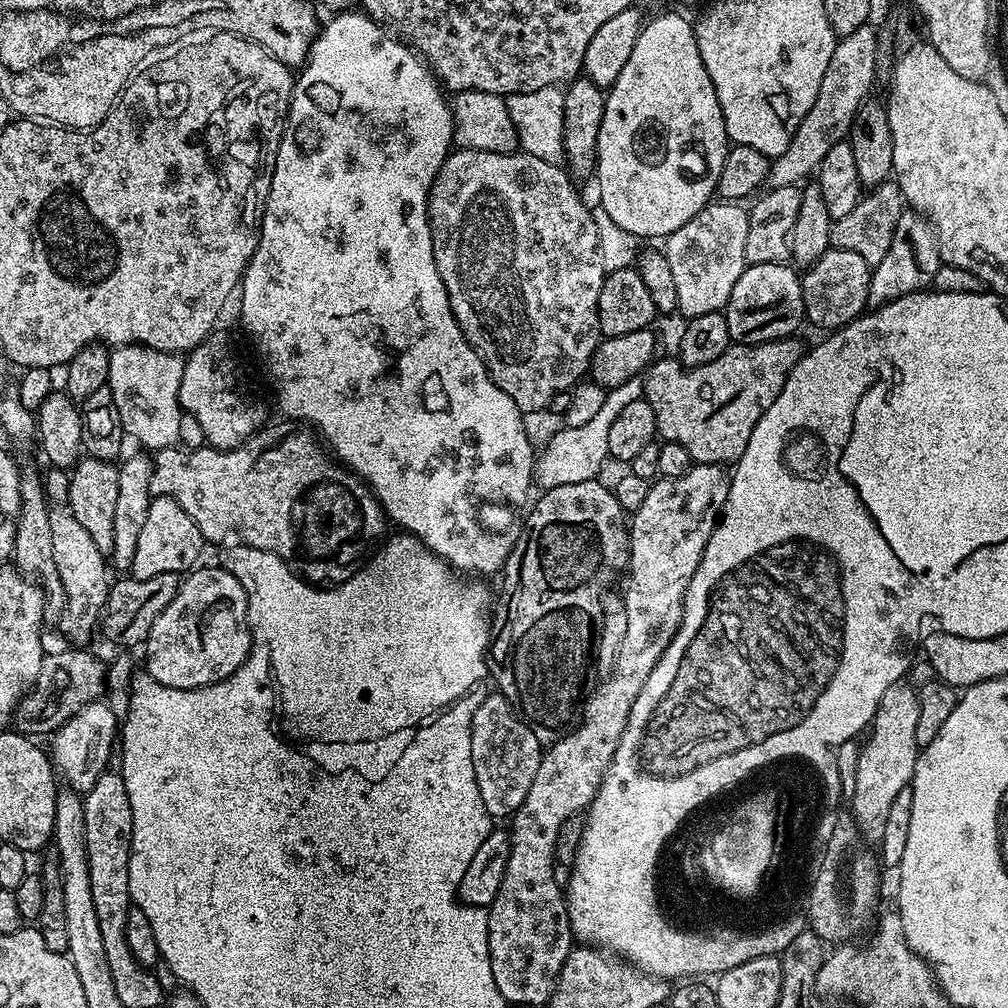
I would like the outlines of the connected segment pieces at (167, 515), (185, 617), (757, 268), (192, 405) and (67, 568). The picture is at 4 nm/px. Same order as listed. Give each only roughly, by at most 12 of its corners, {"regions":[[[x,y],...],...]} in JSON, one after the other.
{"regions":[[[170,496],[146,510],[133,580],[187,573],[206,547]],[[197,567],[154,618],[143,667],[204,688],[252,652],[246,590]],[[748,264],[724,317],[733,341],[761,344],[805,323],[801,277]],[[219,334],[187,353],[180,406],[214,448],[236,448],[268,412],[240,385]],[[65,507],[50,538],[64,592],[58,623],[84,646],[111,588],[105,555]]]}

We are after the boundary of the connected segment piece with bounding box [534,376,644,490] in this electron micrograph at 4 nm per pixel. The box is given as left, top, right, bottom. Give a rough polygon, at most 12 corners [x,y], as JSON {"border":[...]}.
{"border":[[634,376],[611,389],[583,426],[560,426],[539,449],[541,489],[595,480],[609,459],[610,425],[641,399]]}

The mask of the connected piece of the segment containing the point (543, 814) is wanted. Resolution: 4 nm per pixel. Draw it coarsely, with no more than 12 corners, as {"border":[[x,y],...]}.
{"border":[[730,472],[630,516],[618,664],[540,758],[487,909],[494,986],[551,1001],[574,947],[555,880],[638,690],[682,622]]}

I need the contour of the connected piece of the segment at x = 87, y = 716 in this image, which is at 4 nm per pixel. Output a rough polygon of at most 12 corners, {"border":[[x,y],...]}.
{"border":[[87,704],[51,733],[67,787],[89,792],[109,767],[118,716]]}

